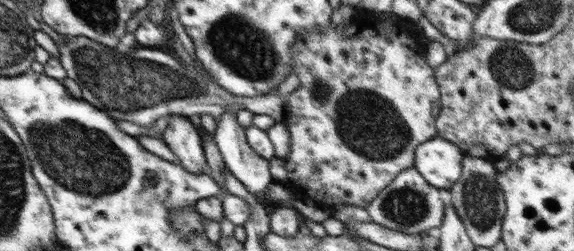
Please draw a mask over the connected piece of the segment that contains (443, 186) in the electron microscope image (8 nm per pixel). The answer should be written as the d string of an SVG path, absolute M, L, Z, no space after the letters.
M436 135L418 145L413 167L430 185L446 194L462 175L465 155L457 145Z

